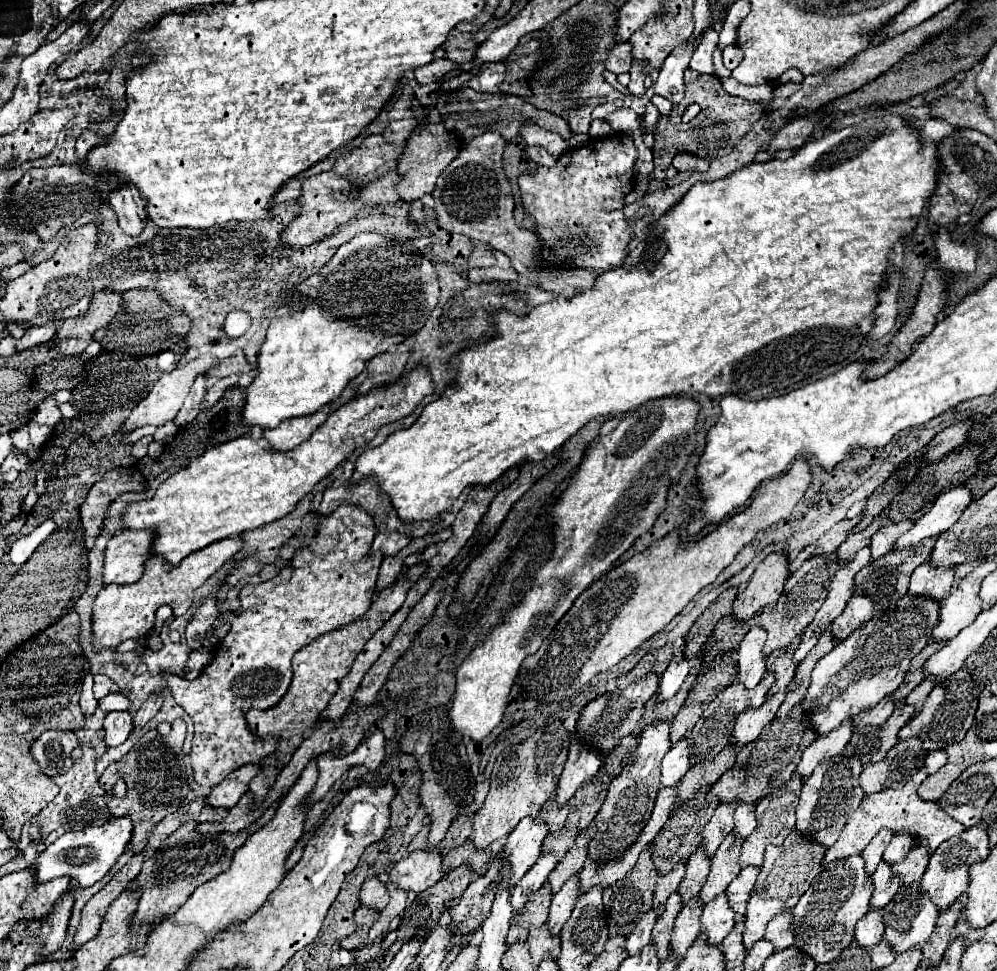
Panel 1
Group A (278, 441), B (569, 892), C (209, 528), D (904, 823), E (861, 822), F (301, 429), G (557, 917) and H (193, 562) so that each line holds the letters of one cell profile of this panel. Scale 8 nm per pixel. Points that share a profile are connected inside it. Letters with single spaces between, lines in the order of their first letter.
A F
B G
C
D E
H

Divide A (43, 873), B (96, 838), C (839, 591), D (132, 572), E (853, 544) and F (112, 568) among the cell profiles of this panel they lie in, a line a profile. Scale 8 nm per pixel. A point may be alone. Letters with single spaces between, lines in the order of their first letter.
A B
C
D F
E

